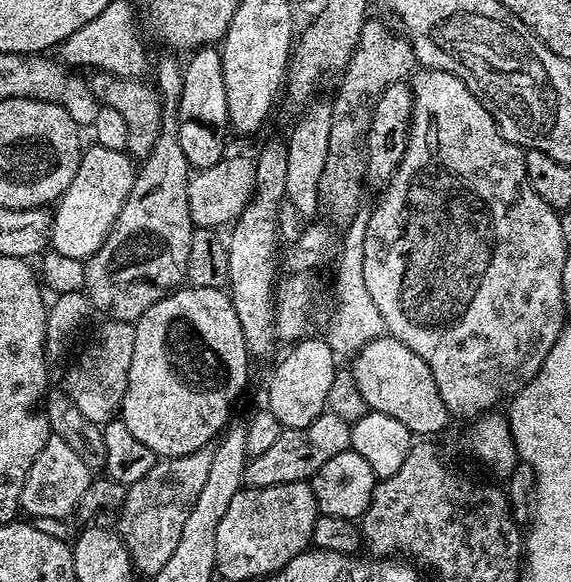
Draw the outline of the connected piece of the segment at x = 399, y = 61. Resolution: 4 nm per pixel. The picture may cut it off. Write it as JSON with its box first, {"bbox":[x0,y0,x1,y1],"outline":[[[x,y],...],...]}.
{"bbox":[318,19,419,227],"outline":[[[373,19],[366,20],[359,32],[357,46],[340,74],[341,86],[337,89],[337,98],[331,101],[330,146],[327,148],[326,167],[319,181],[318,199],[323,203],[324,211],[329,212],[328,220],[338,221],[341,227],[351,223],[362,200],[363,177],[357,172],[363,169],[363,142],[369,131],[373,108],[387,87],[412,78],[419,65],[412,45],[400,32],[397,33],[392,33],[387,26]]]}

